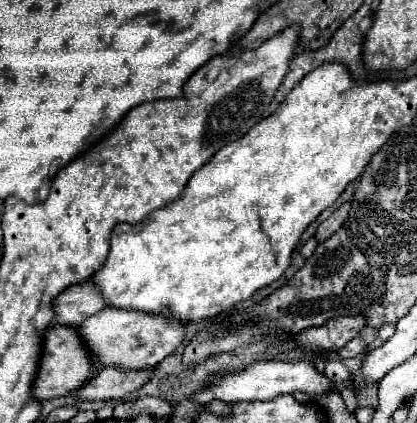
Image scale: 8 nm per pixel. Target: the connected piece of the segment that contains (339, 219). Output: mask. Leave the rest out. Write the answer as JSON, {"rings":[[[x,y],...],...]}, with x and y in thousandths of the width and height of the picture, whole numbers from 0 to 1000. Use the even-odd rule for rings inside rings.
{"rings":[[[827,475],[808,499],[799,499],[794,504],[794,513],[789,518],[779,518],[765,537],[760,537],[760,551],[755,551],[755,565],[765,570],[765,574],[775,574],[779,565],[789,565],[818,532],[823,532],[823,522],[832,518],[832,504],[837,504],[837,494],[842,494],[842,475]]]}

